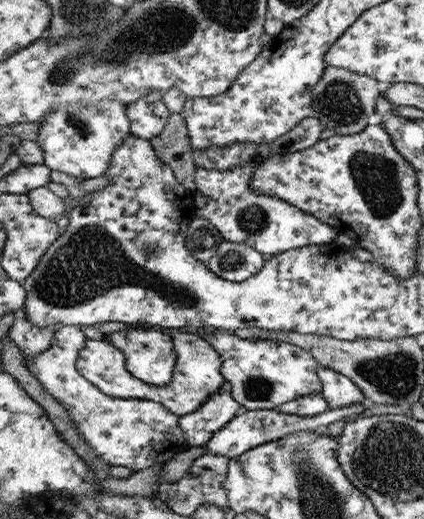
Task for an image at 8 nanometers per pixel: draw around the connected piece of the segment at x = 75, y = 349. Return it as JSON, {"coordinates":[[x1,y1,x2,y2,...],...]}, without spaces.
{"coordinates":[[64,326,58,329,50,350,38,354,36,358,28,358,27,365,46,389,66,405,76,425,103,461,139,472,153,465,168,463,176,455,190,451,193,445,183,430,182,416,172,413,166,405,157,401,112,397,79,370,80,354,87,340,84,327]]}

